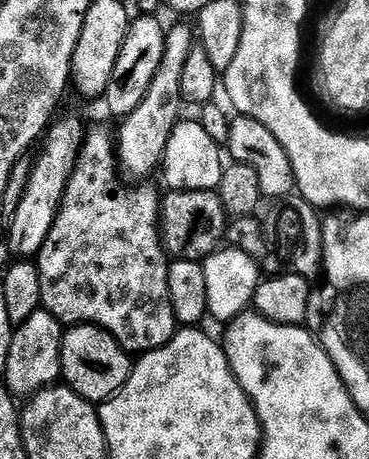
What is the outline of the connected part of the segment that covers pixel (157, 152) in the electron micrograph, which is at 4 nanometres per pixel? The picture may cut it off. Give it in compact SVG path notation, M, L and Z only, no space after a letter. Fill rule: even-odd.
M192 25L177 26L165 35L165 49L160 53L162 60L155 72L154 79L143 96L142 102L120 123L121 131L115 134L115 155L120 169L125 170L133 180L141 180L144 174L149 174L158 169L161 157L167 146L171 132L176 128L182 117L181 85L183 84L183 64L187 64L185 42L195 42L195 30Z

